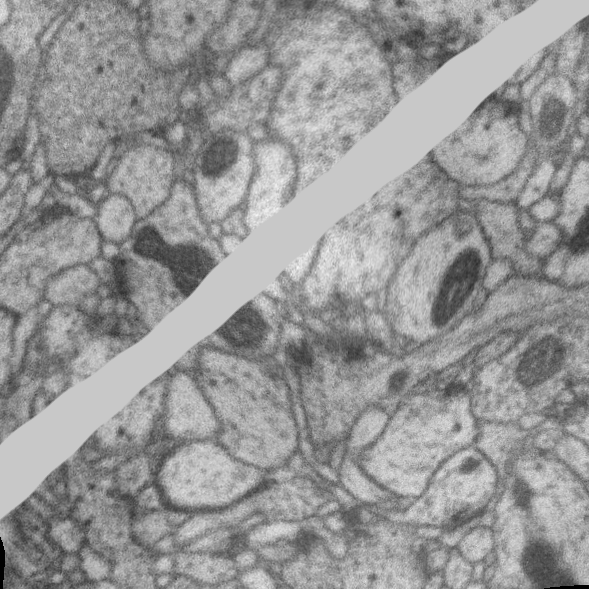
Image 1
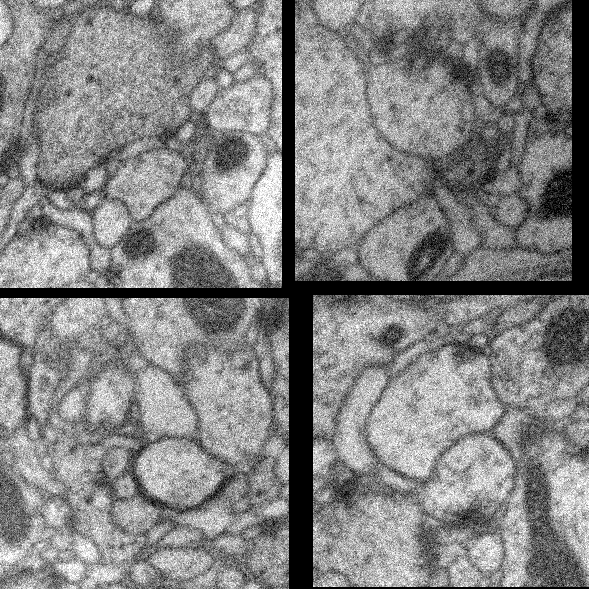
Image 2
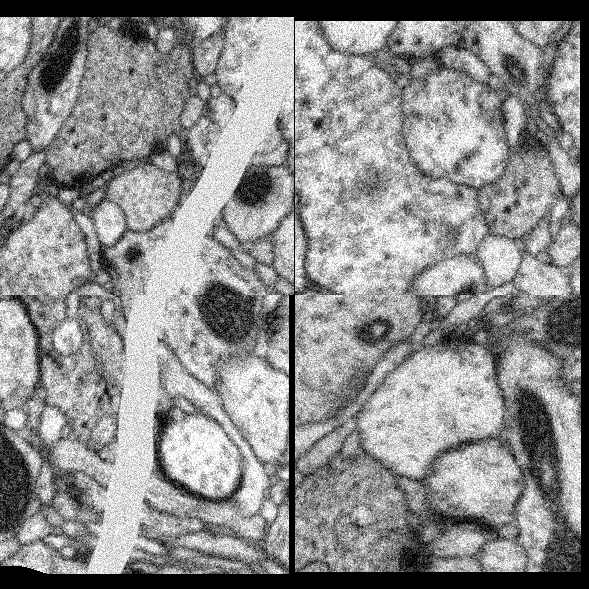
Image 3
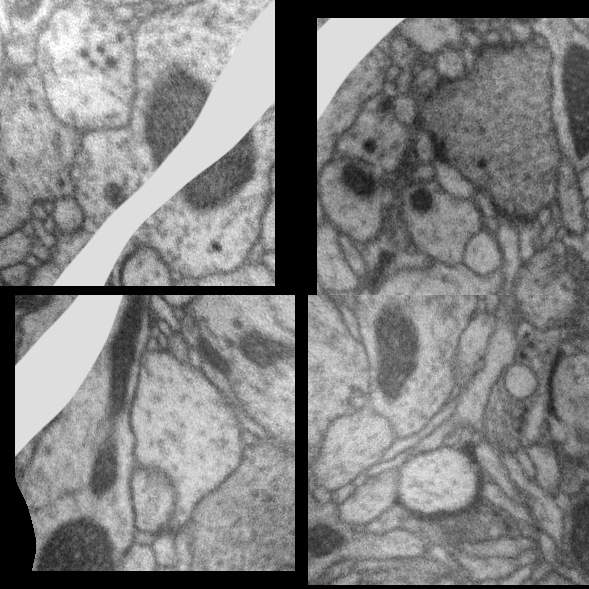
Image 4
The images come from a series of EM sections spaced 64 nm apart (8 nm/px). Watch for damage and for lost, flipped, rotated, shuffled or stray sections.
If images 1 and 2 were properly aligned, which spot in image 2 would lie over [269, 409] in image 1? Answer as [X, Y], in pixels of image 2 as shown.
[240, 388]

